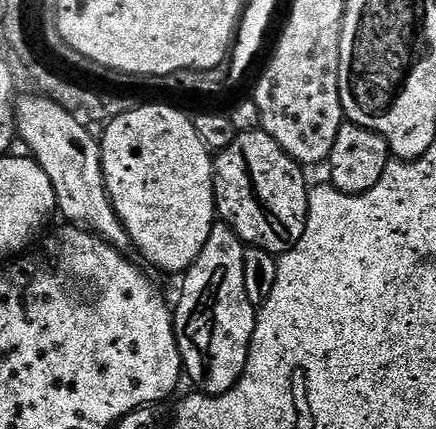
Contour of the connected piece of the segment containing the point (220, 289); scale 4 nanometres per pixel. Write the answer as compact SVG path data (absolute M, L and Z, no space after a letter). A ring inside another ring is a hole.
M216 222L212 226L212 230L208 234L208 242L204 242L204 250L200 250L200 254L196 258L196 262L192 262L192 266L186 269L182 280L182 297L178 300L178 308L173 309L174 333L178 339L178 352L182 356L182 367L185 375L190 376L190 380L195 384L199 393L207 396L223 396L228 390L232 390L236 386L236 382L244 374L244 366L248 362L248 354L250 353L250 343L252 342L252 334L254 333L254 317L256 315L256 305L248 302L248 290L244 290L244 254L247 245L243 244L242 239L236 235L230 225L225 222Z

